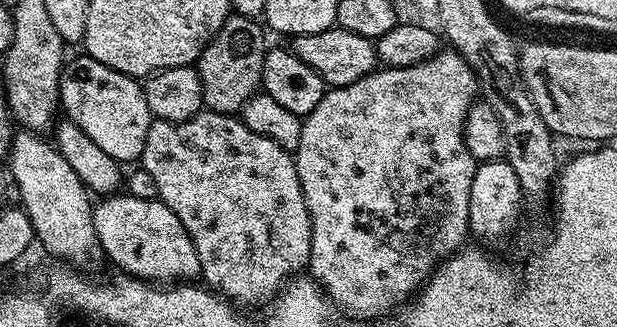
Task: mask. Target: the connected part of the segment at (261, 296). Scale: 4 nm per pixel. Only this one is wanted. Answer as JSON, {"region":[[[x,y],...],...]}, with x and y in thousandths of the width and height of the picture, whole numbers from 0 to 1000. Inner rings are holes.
{"region":[[[337,333],[314,349],[311,361],[298,373],[251,367],[246,370],[241,404],[235,416],[229,508],[230,517],[241,526],[241,538],[248,538],[248,554],[254,563],[258,615],[266,618],[284,651],[287,673],[293,673],[300,709],[306,709],[306,734],[313,734],[313,758],[319,758],[319,795],[323,798],[323,832],[327,859],[347,896],[373,917],[382,939],[431,939],[446,920],[446,902],[473,850],[499,823],[498,798],[504,780],[504,676],[501,673],[501,636],[494,624],[494,599],[488,587],[488,550],[481,538],[473,462],[455,453],[455,440],[442,440],[442,428],[436,428],[436,416],[417,416],[417,404],[405,398],[386,358],[371,349],[353,349]]]}

